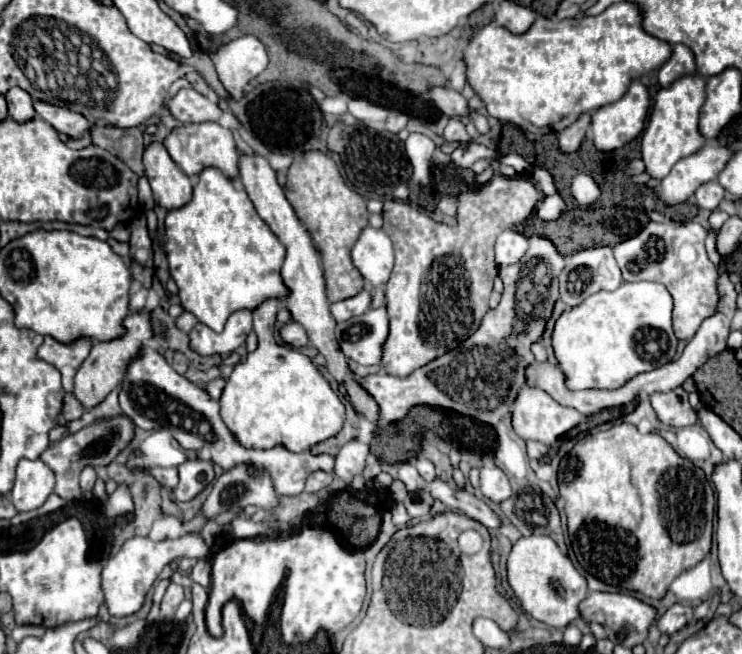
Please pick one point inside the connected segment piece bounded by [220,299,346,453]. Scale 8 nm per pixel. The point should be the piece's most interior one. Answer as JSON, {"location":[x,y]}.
{"location":[277,396]}

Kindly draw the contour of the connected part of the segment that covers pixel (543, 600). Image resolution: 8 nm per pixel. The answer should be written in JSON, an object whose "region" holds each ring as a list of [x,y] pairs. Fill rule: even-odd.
{"region":[[[520,537],[506,559],[506,579],[518,597],[524,613],[550,627],[566,627],[578,619],[578,603],[588,595],[586,579],[550,537]]]}

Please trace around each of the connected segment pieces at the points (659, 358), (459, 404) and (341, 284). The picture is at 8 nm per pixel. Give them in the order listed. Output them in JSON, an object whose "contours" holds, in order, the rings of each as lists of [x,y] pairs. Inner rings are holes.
{"contours":[[[[626,281],[616,291],[598,291],[582,305],[566,309],[556,321],[552,345],[570,389],[618,389],[638,373],[670,363],[678,351],[678,339],[672,331],[672,307],[672,295],[662,283]]],[[[532,235],[524,257],[500,271],[504,293],[498,307],[484,315],[480,323],[482,327],[462,341],[462,345],[416,369],[408,377],[376,373],[358,379],[362,381],[362,387],[378,401],[380,417],[386,423],[392,423],[404,419],[416,405],[428,405],[454,409],[478,421],[498,425],[502,417],[510,413],[520,387],[526,383],[526,369],[536,363],[532,343],[540,343],[554,303],[558,301],[558,275],[562,267],[564,257],[556,251],[554,243],[548,237]]],[[[310,151],[294,159],[294,163],[288,169],[288,181],[284,191],[298,219],[302,221],[306,231],[314,235],[314,243],[320,249],[328,301],[342,301],[360,293],[364,287],[364,279],[360,271],[354,267],[350,251],[358,241],[362,229],[368,225],[370,213],[366,209],[364,199],[344,183],[336,163],[320,151]]]]}

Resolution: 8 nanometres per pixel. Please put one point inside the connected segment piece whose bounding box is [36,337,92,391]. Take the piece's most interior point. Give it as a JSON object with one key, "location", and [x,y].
{"location":[66,358]}

